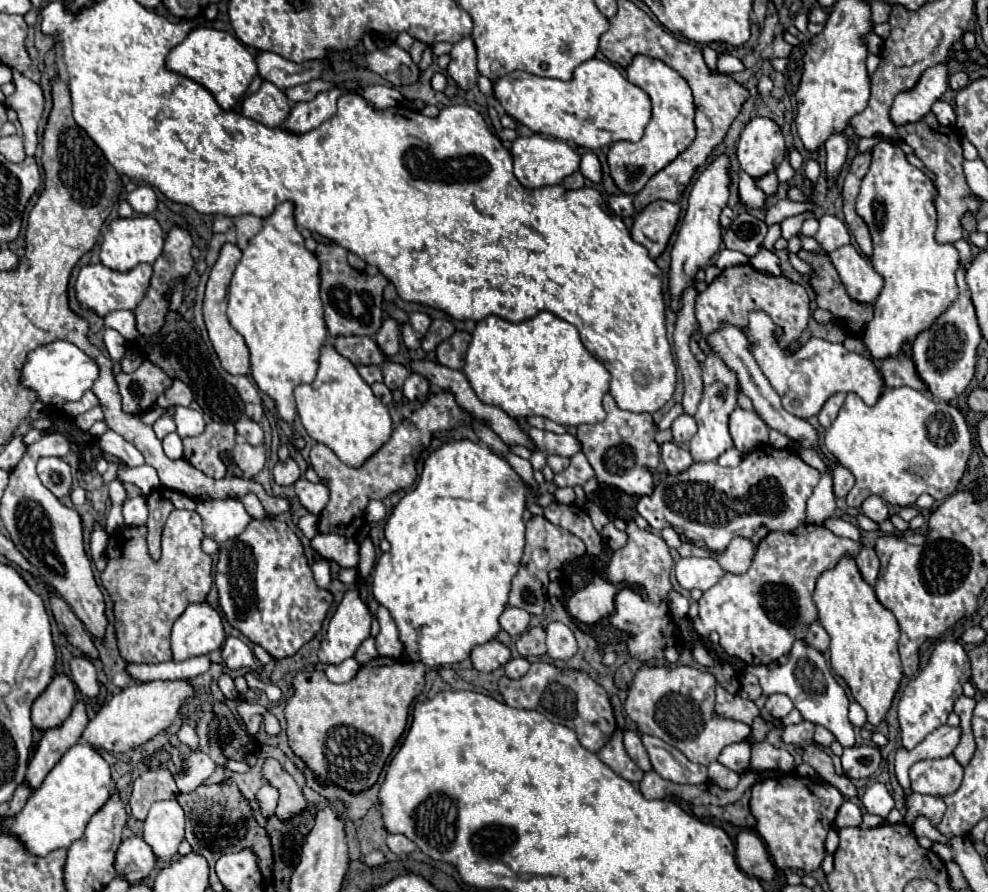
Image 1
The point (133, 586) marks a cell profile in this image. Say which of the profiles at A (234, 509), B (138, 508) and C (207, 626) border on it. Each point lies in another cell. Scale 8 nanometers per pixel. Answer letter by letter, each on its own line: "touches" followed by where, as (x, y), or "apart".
A: touches (201, 522)
B: touches (134, 526)
C: touches (176, 620)

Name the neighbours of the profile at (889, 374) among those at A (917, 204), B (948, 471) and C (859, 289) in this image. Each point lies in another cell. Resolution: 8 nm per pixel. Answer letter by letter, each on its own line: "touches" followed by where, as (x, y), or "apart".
A: touches (897, 351)
B: touches (910, 387)
C: apart

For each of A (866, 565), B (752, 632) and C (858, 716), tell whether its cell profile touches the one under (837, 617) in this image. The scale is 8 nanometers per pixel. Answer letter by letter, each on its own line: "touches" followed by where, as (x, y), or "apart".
A: touches (861, 573)
B: touches (817, 579)
C: touches (863, 709)

